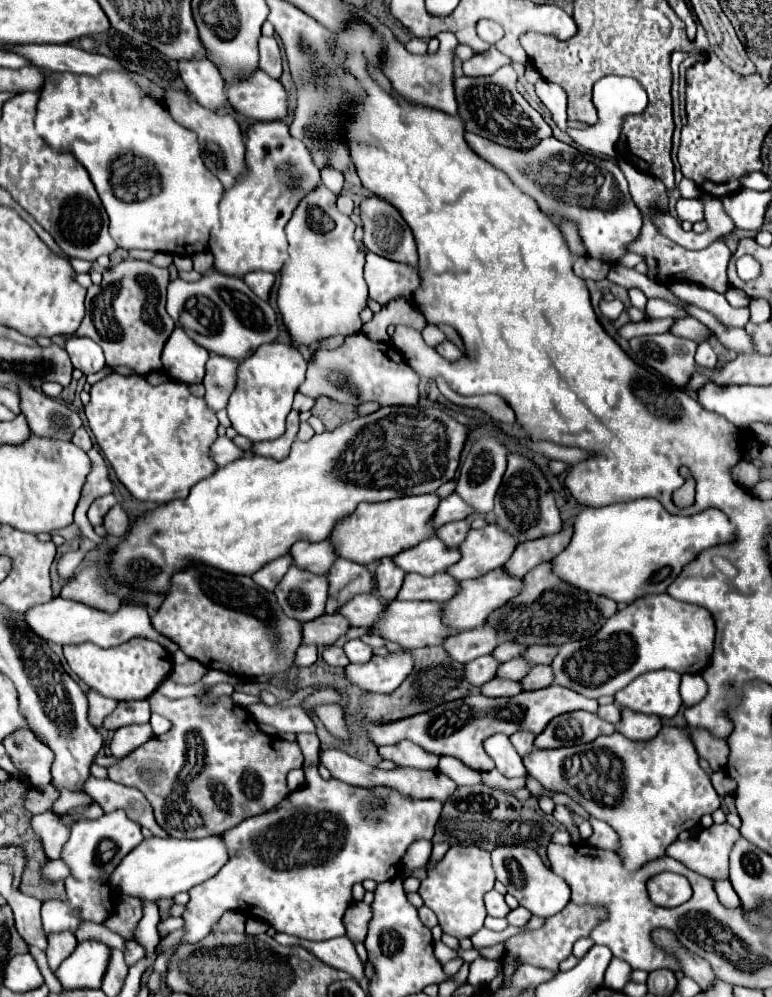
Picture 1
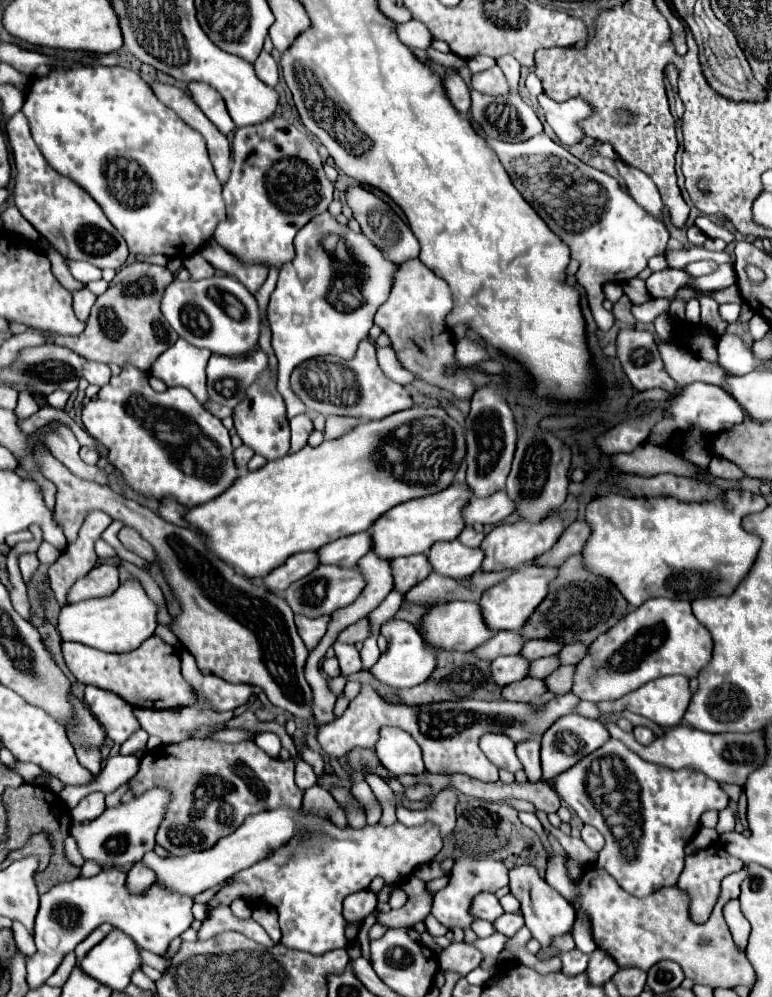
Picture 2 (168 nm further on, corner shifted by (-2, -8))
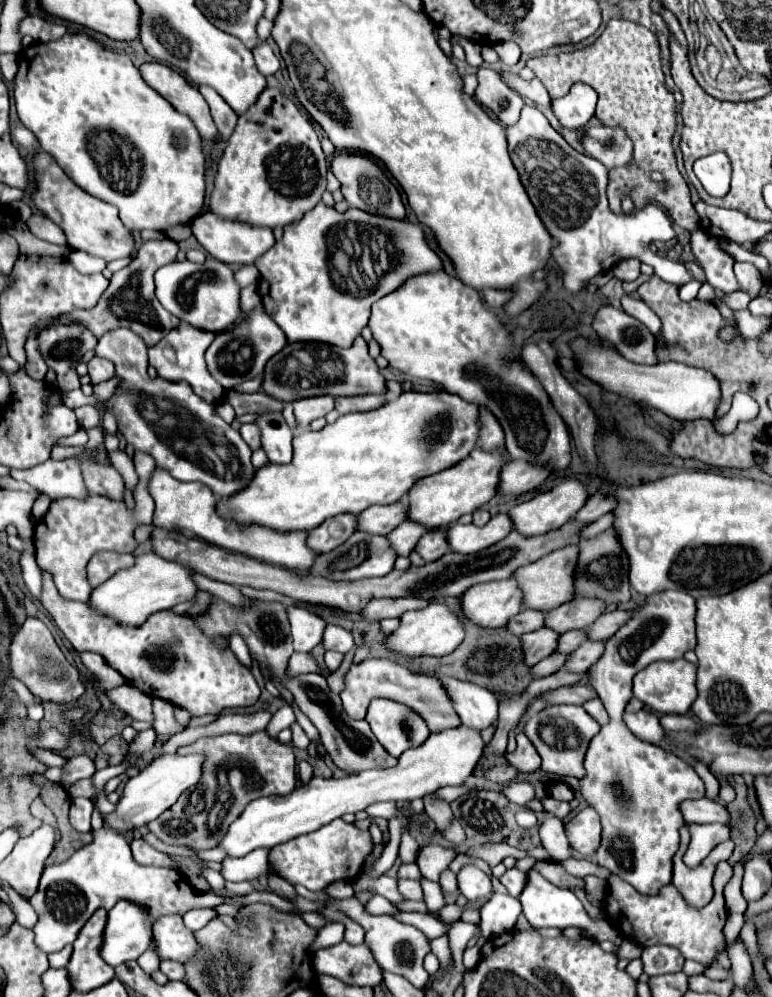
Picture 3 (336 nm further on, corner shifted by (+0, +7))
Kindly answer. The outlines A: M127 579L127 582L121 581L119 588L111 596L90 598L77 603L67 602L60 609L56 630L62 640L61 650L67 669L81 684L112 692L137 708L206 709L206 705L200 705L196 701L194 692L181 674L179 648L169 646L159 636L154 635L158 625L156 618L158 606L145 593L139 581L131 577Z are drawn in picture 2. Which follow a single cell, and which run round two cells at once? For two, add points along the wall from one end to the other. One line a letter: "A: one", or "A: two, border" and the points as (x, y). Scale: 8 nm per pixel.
A: two, border (154, 635), (145, 639), (136, 648), (124, 653), (107, 652), (76, 641), (62, 641)

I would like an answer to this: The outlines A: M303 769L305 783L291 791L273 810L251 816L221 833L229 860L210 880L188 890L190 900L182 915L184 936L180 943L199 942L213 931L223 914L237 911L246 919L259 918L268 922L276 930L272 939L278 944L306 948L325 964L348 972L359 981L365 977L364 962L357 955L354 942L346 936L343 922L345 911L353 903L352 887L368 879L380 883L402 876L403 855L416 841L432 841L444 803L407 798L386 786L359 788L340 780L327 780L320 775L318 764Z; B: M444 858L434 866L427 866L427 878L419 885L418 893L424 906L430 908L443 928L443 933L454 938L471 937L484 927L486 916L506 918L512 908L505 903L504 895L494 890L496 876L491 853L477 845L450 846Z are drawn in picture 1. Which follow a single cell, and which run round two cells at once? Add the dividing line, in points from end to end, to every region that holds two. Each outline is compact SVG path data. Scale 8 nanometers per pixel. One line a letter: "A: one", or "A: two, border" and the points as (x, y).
A: two, border (276, 933), (286, 933), (311, 941), (322, 941), (331, 937), (345, 935)
B: two, border (493, 890), (489, 889), (483, 896), (485, 912), (488, 915)

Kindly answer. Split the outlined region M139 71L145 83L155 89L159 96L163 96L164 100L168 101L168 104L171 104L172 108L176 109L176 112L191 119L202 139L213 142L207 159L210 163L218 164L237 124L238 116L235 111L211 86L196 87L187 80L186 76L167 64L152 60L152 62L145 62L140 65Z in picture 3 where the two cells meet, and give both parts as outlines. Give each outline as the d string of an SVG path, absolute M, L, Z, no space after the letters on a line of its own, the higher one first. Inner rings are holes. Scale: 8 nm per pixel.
M156 60L143 63L139 71L145 83L155 89L159 96L163 96L176 112L191 119L202 139L211 142L216 140L218 130L211 118L210 109L198 88L186 76Z
M198 86L198 91L203 95L203 99L210 109L211 118L215 122L218 130L218 137L214 140L211 147L211 152L208 155L208 161L218 164L223 156L224 149L227 147L229 138L235 130L238 116L235 111L229 107L223 97L215 92L211 86Z

